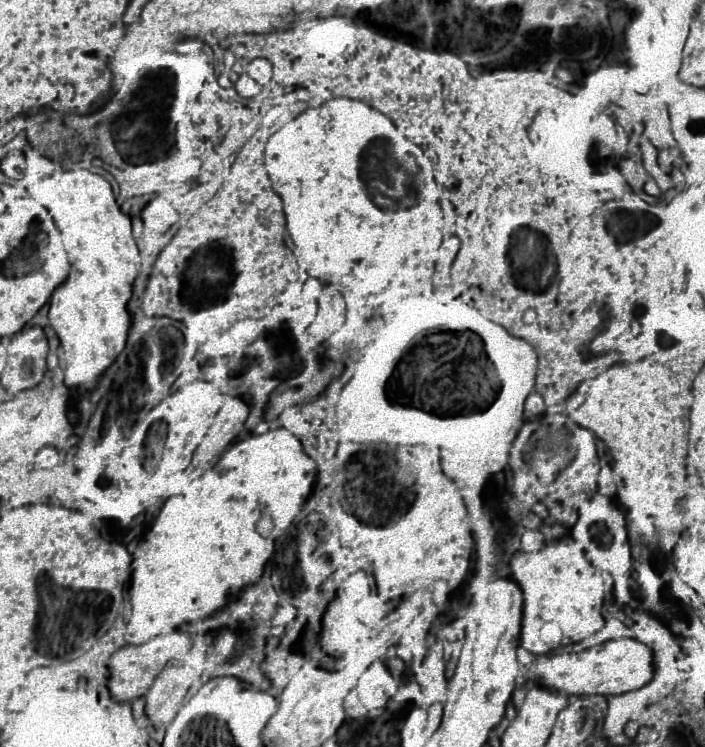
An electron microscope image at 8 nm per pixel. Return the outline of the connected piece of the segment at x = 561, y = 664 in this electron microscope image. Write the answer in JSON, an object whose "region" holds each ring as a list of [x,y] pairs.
{"region":[[[636,639],[608,641],[602,647],[592,647],[582,653],[556,653],[546,661],[532,661],[528,665],[528,679],[532,683],[568,695],[622,695],[644,687],[652,677],[652,651]]]}

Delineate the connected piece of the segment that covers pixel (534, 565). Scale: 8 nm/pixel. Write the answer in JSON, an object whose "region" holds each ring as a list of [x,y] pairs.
{"region":[[[568,537],[546,543],[538,553],[516,553],[510,559],[510,575],[524,593],[522,647],[530,653],[544,655],[554,651],[554,647],[546,643],[546,636],[553,636],[554,628],[562,629],[560,645],[578,643],[602,629],[602,577],[588,565],[584,553],[580,553]]]}

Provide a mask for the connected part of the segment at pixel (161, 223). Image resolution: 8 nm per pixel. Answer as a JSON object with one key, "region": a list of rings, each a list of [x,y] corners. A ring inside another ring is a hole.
{"region":[[[156,197],[156,199],[150,199],[148,203],[144,203],[140,217],[144,221],[146,231],[162,233],[166,227],[170,227],[172,223],[178,221],[178,211],[172,207],[172,203],[168,199]]]}

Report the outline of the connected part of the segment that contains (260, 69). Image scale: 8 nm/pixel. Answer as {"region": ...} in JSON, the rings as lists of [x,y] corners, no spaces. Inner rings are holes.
{"region":[[[254,59],[246,65],[246,73],[260,85],[266,85],[270,81],[270,63],[266,59]]]}

